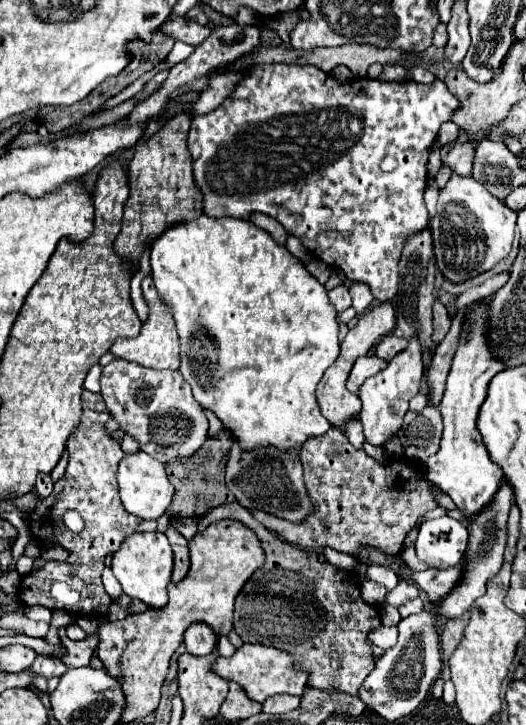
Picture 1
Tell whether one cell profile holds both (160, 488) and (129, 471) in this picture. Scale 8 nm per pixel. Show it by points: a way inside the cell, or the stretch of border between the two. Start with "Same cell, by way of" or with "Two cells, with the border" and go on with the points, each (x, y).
Same cell, by way of (143, 485)

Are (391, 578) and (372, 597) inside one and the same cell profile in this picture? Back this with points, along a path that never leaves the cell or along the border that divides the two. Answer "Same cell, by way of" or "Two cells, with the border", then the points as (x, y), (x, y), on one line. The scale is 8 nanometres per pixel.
Two cells, with the border (362, 577), (372, 579), (373, 581), (376, 581), (377, 583), (383, 585), (383, 587), (386, 587), (388, 590)

